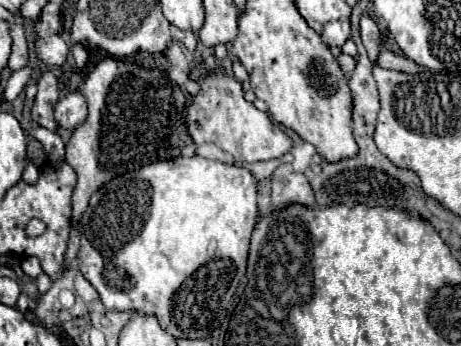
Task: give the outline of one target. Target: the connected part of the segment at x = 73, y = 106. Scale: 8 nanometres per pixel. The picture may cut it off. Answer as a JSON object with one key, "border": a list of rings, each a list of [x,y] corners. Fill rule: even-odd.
{"border":[[[69,91],[55,105],[55,121],[63,129],[75,129],[87,117],[87,99],[81,91]]]}

